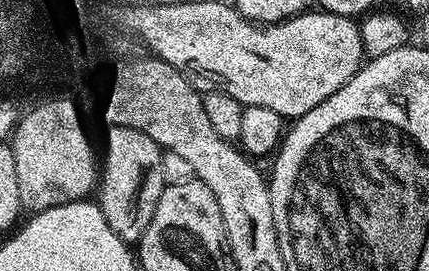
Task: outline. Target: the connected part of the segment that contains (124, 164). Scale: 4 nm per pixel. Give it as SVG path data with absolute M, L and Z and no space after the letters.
M110 127L108 131L105 136L105 160L103 156L103 167L99 172L99 203L103 218L107 218L107 226L111 226L121 240L137 242L147 230L151 214L155 214L155 206L159 206L159 198L167 187L163 149L139 130Z

